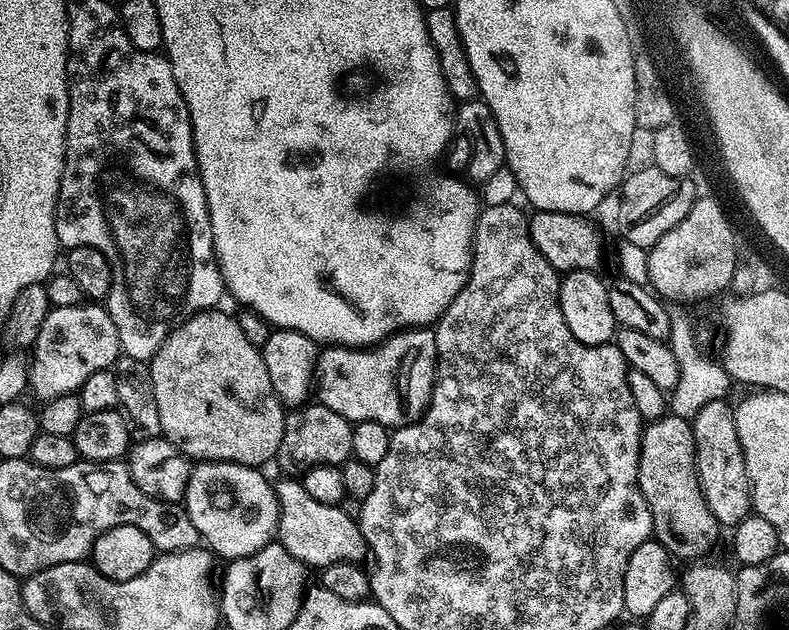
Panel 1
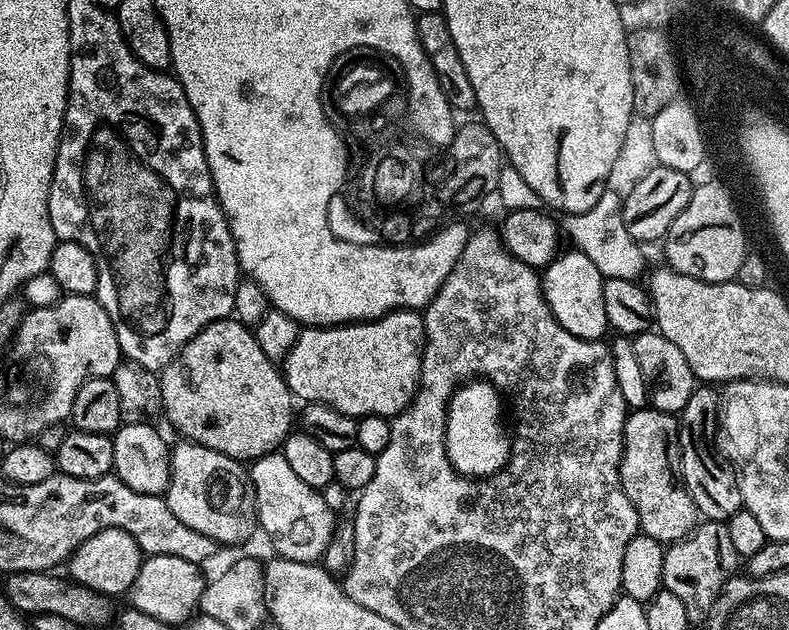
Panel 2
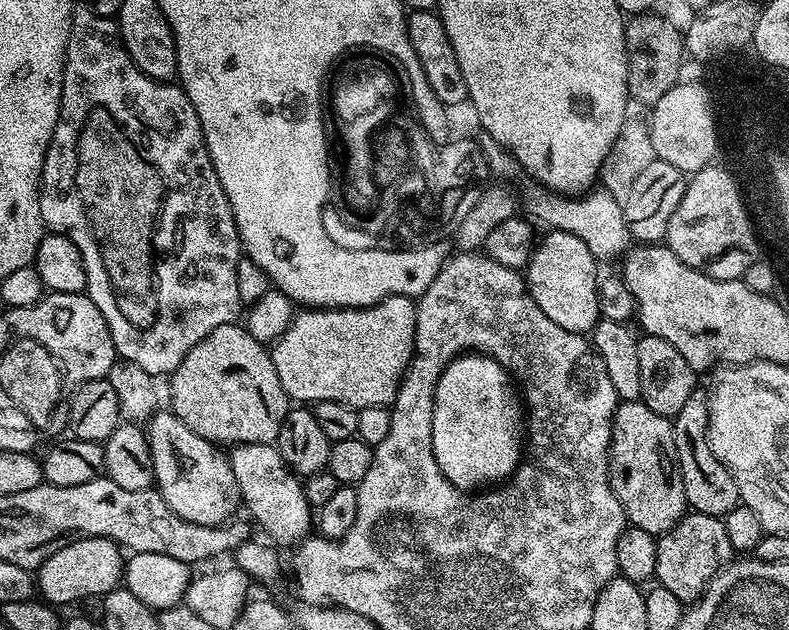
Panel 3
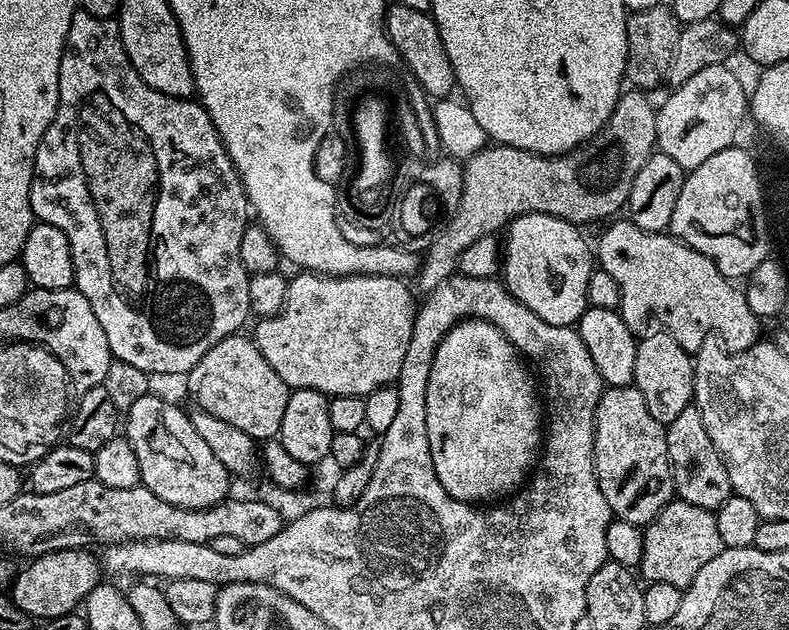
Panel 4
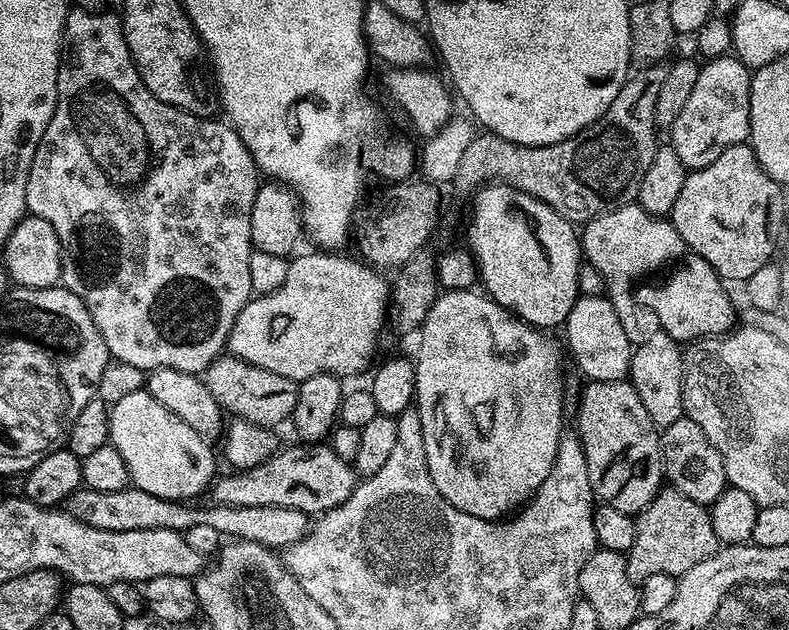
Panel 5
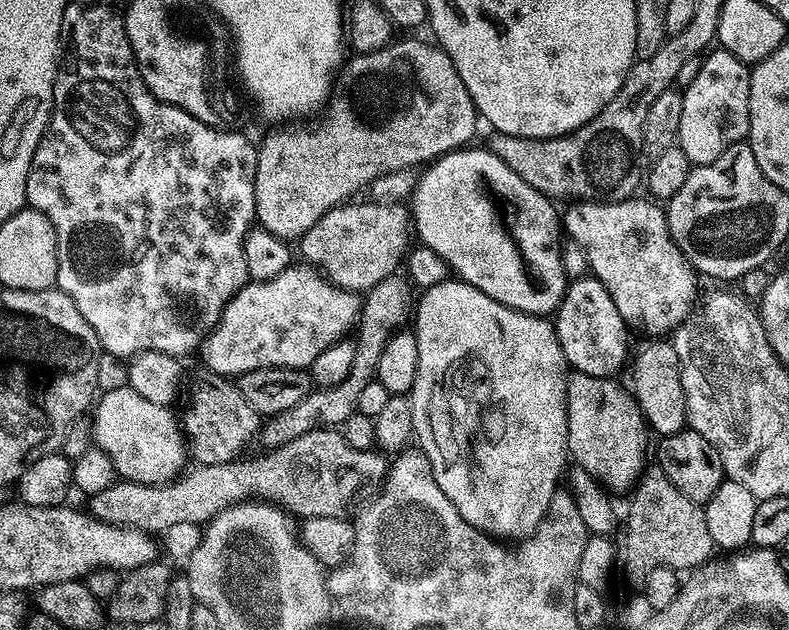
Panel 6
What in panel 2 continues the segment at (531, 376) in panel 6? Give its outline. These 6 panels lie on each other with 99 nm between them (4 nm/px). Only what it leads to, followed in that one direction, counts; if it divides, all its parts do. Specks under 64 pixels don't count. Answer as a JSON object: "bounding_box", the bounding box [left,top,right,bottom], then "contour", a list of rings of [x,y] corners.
{"bounding_box":[446,381,510,476],"contour":[[[487,381],[461,383],[452,393],[446,422],[446,450],[450,462],[463,476],[489,476],[504,467],[508,461],[510,436],[509,433],[504,433],[504,424],[500,421],[500,404],[502,408],[500,393]]]}

